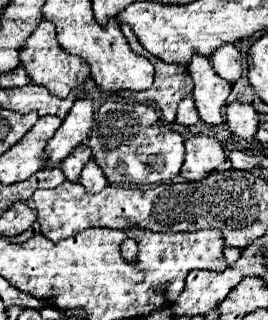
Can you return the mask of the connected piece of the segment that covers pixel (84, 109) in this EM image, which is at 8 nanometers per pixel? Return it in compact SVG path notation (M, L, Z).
M83 95L75 101L59 131L47 143L47 165L59 165L81 141L87 137L93 125L93 101L91 97Z

